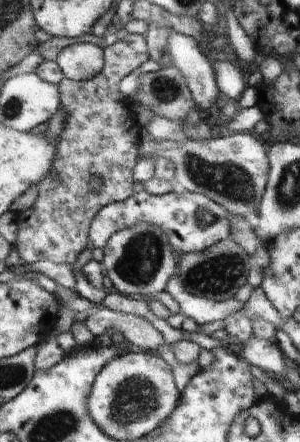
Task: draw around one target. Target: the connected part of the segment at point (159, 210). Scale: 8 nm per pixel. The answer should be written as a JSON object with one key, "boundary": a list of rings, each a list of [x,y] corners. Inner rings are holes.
{"boundary":[[[145,191],[135,192],[121,203],[110,203],[100,210],[89,231],[89,245],[104,248],[109,237],[135,223],[149,223],[163,231],[167,245],[180,255],[199,253],[231,236],[228,211],[213,199],[195,192],[169,192],[162,196]]]}

